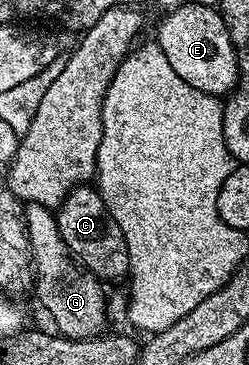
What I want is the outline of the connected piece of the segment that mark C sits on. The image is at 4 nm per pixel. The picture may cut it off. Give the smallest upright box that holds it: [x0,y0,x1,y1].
[56,187,128,282]

